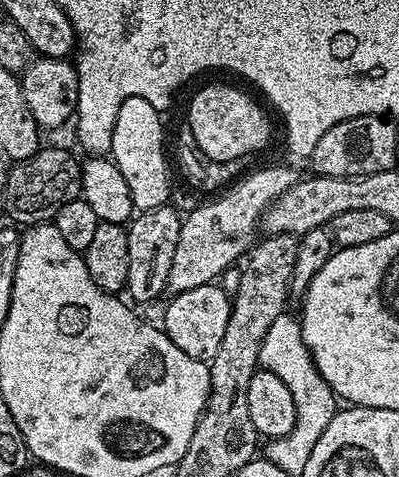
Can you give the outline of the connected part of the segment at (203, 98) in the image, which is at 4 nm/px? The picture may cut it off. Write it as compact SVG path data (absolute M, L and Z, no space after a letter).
M208 85L198 90L188 105L186 127L194 135L198 147L215 161L251 158L251 153L258 152L268 141L267 115L232 85Z

